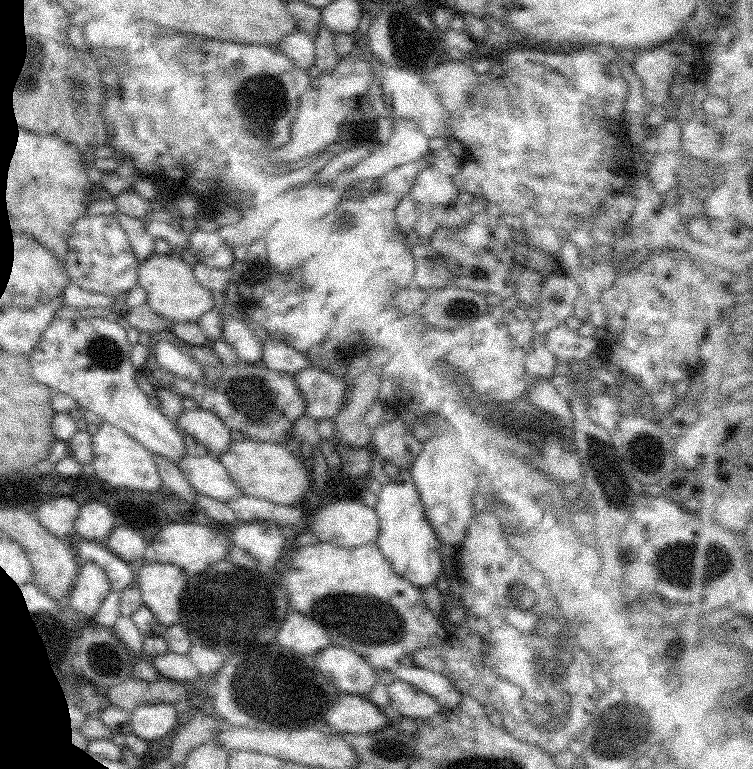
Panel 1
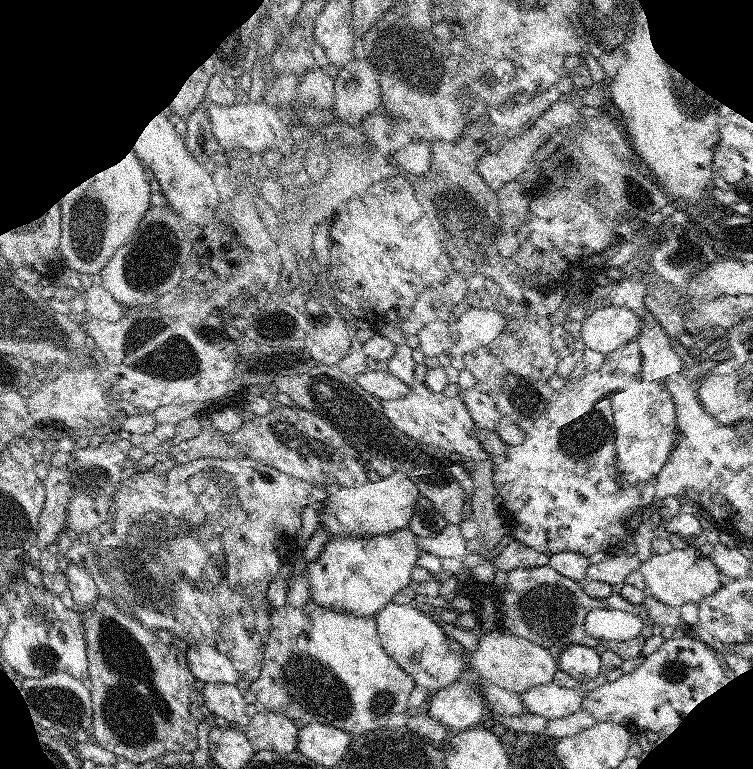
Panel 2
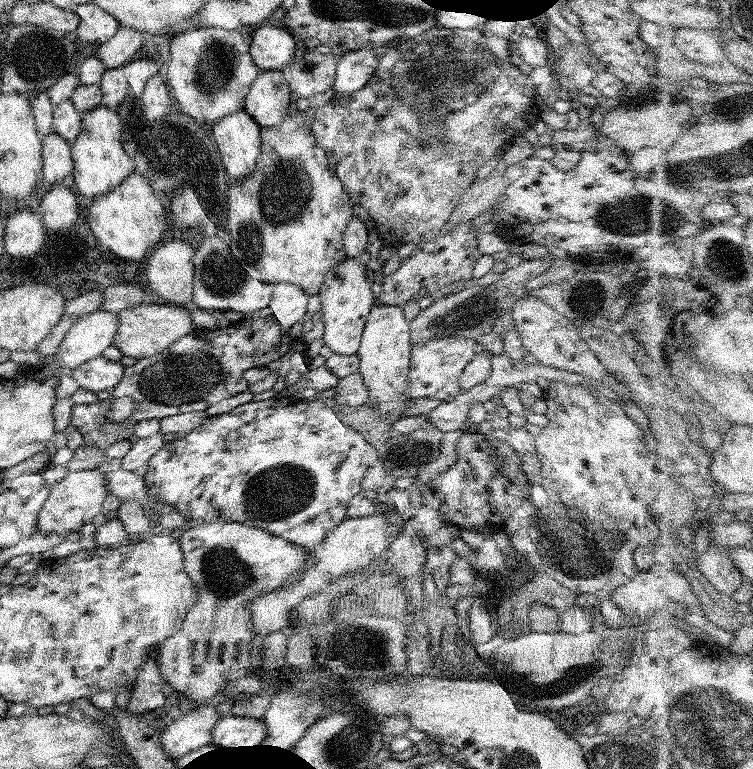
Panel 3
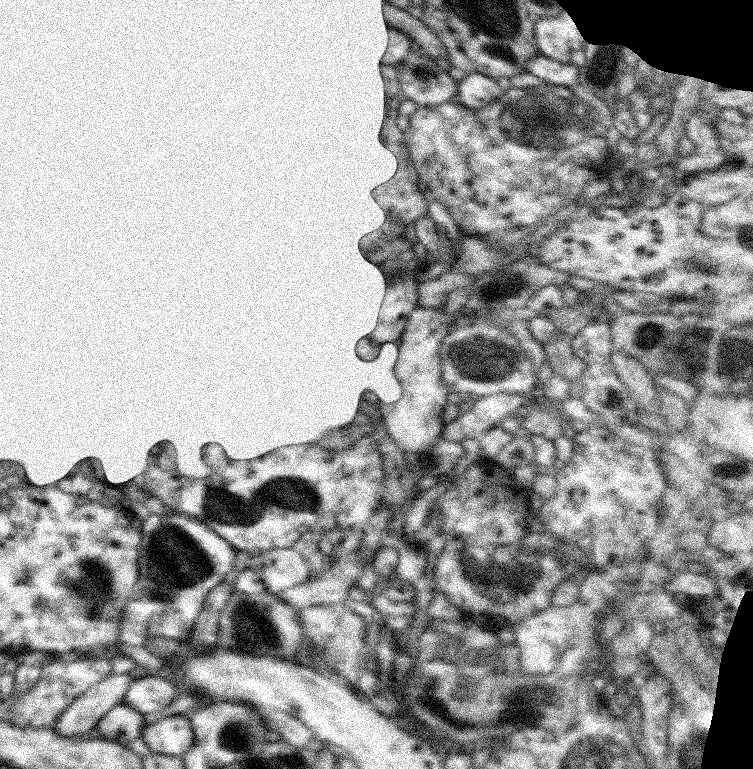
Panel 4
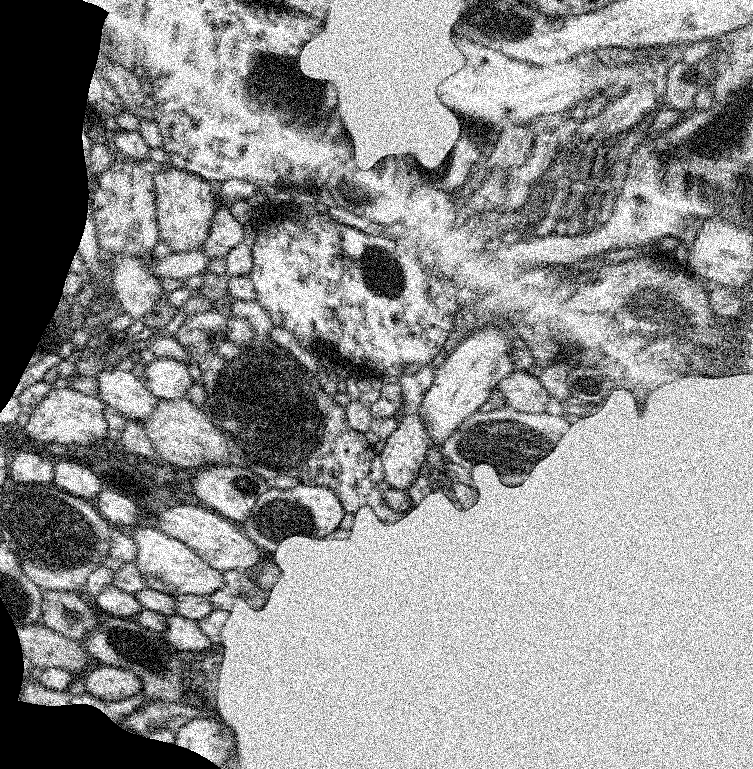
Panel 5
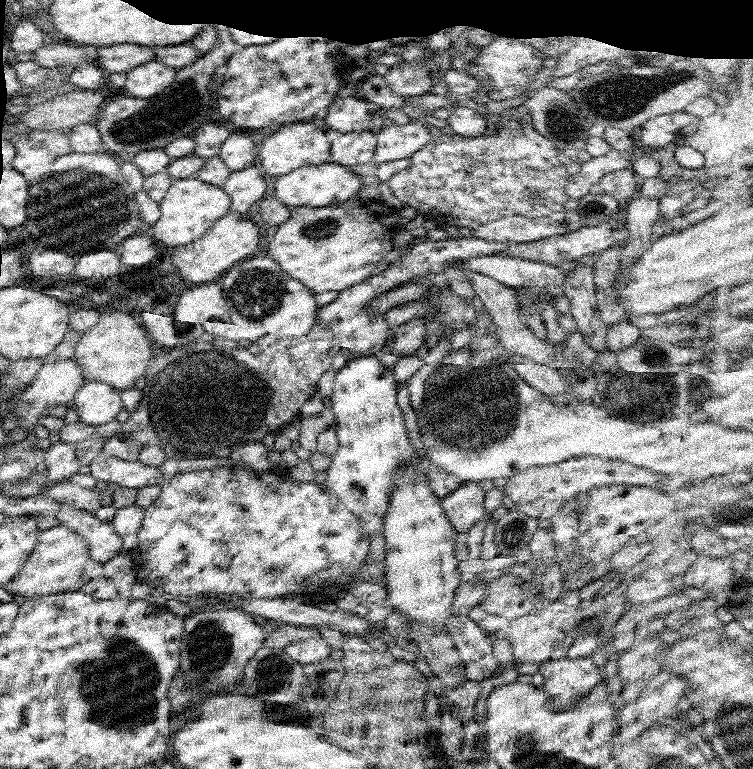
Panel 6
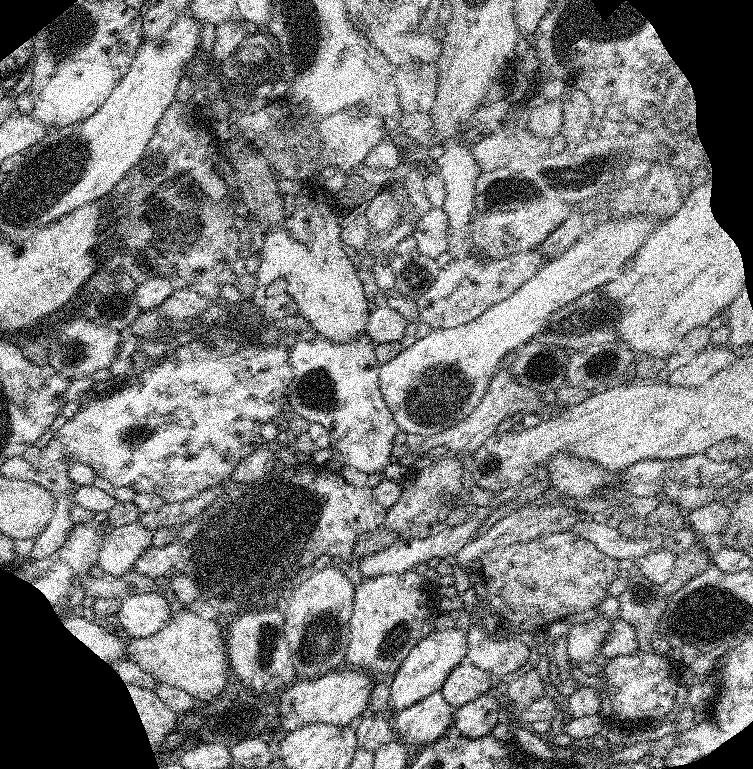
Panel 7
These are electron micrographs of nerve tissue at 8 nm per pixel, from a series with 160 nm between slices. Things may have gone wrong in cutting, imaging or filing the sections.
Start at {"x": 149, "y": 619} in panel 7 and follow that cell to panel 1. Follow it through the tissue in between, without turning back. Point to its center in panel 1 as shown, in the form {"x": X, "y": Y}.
{"x": 203, "y": 426}

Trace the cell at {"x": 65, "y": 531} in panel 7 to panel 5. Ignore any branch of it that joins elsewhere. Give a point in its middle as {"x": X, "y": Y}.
{"x": 223, "y": 233}

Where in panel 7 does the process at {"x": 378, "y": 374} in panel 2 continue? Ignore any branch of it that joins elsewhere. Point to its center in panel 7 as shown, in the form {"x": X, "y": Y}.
{"x": 384, "y": 325}

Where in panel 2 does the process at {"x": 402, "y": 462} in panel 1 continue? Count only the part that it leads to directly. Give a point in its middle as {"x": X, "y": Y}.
{"x": 449, "y": 544}

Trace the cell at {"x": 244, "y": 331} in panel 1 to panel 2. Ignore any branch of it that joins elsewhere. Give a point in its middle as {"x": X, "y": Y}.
{"x": 613, "y": 570}

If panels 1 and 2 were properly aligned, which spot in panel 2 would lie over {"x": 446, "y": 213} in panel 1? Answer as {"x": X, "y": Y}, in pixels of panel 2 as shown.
{"x": 562, "y": 350}

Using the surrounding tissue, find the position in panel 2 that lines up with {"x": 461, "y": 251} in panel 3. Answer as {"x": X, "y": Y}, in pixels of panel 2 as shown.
{"x": 294, "y": 438}

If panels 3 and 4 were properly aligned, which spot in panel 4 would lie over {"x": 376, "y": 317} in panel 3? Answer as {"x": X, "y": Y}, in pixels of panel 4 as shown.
{"x": 421, "y": 305}

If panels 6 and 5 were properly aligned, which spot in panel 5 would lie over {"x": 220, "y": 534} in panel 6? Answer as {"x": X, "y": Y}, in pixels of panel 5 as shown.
{"x": 323, "y": 276}

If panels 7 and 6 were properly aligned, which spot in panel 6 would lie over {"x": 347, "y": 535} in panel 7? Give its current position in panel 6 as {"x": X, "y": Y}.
{"x": 287, "y": 344}

